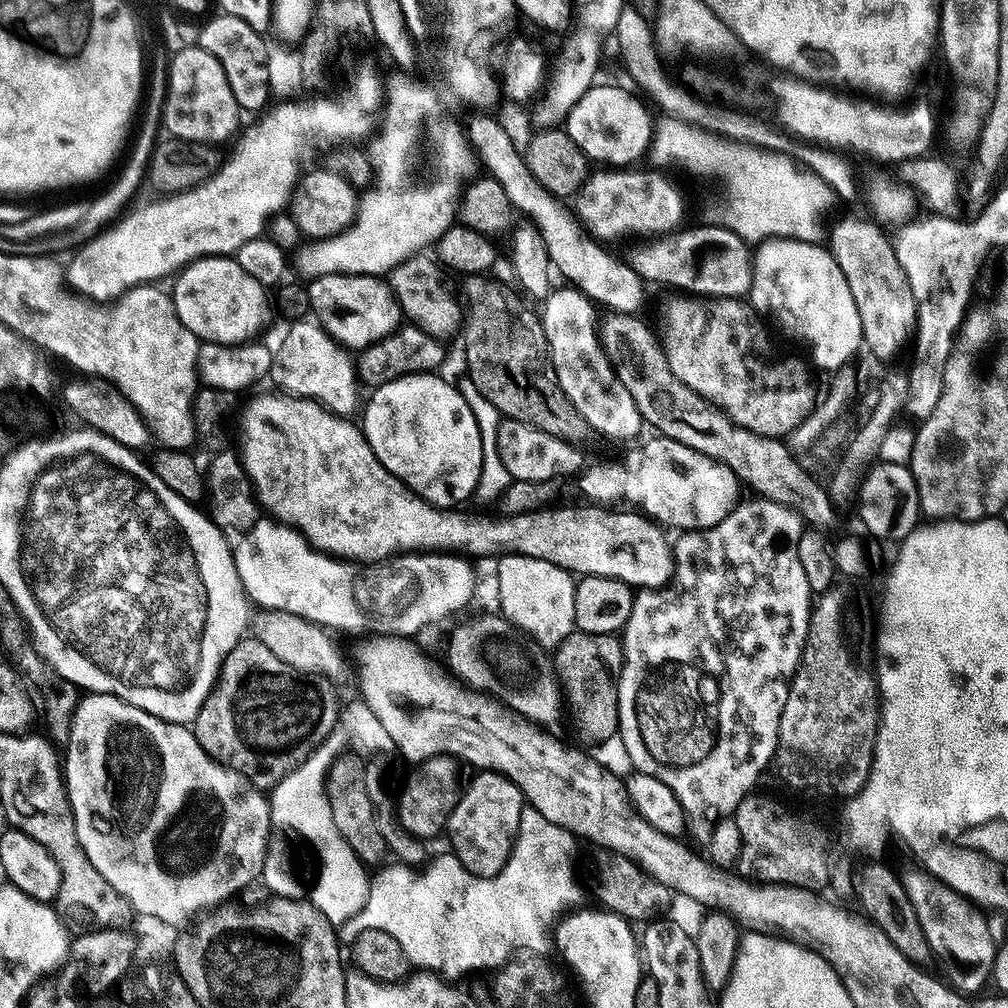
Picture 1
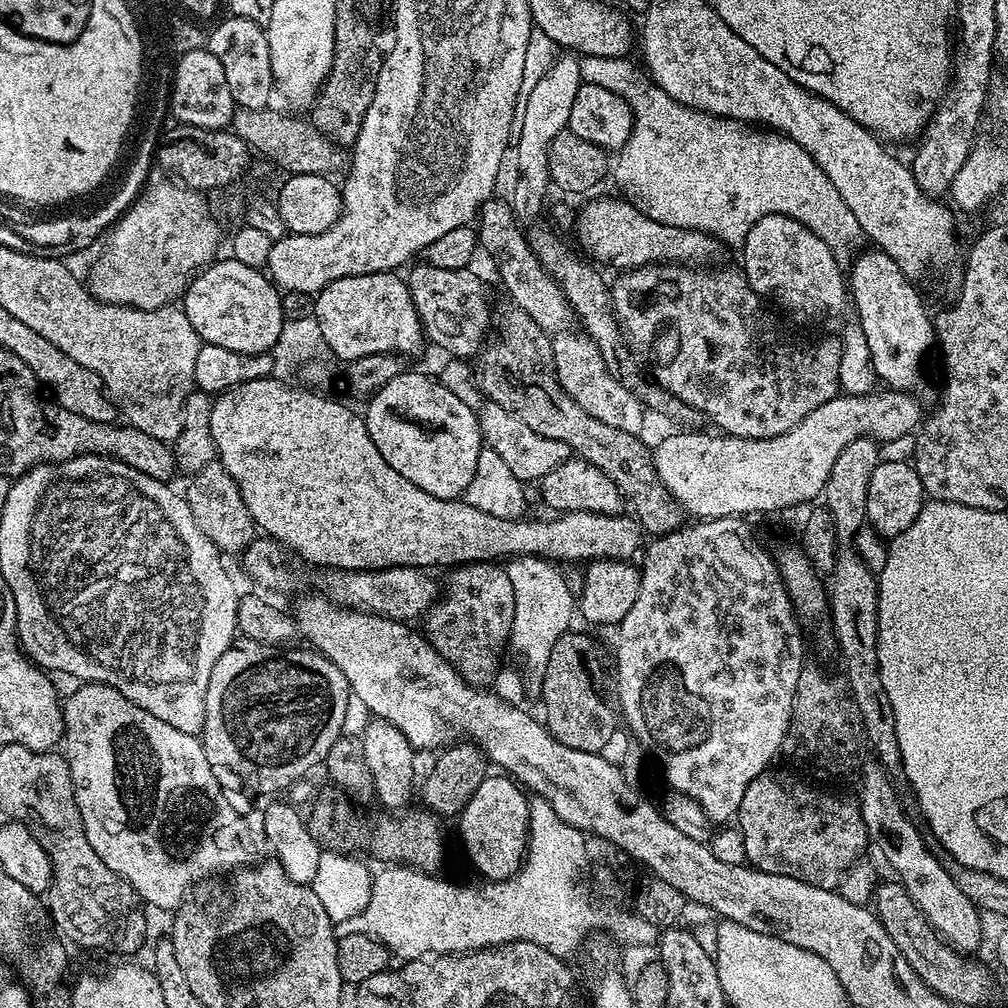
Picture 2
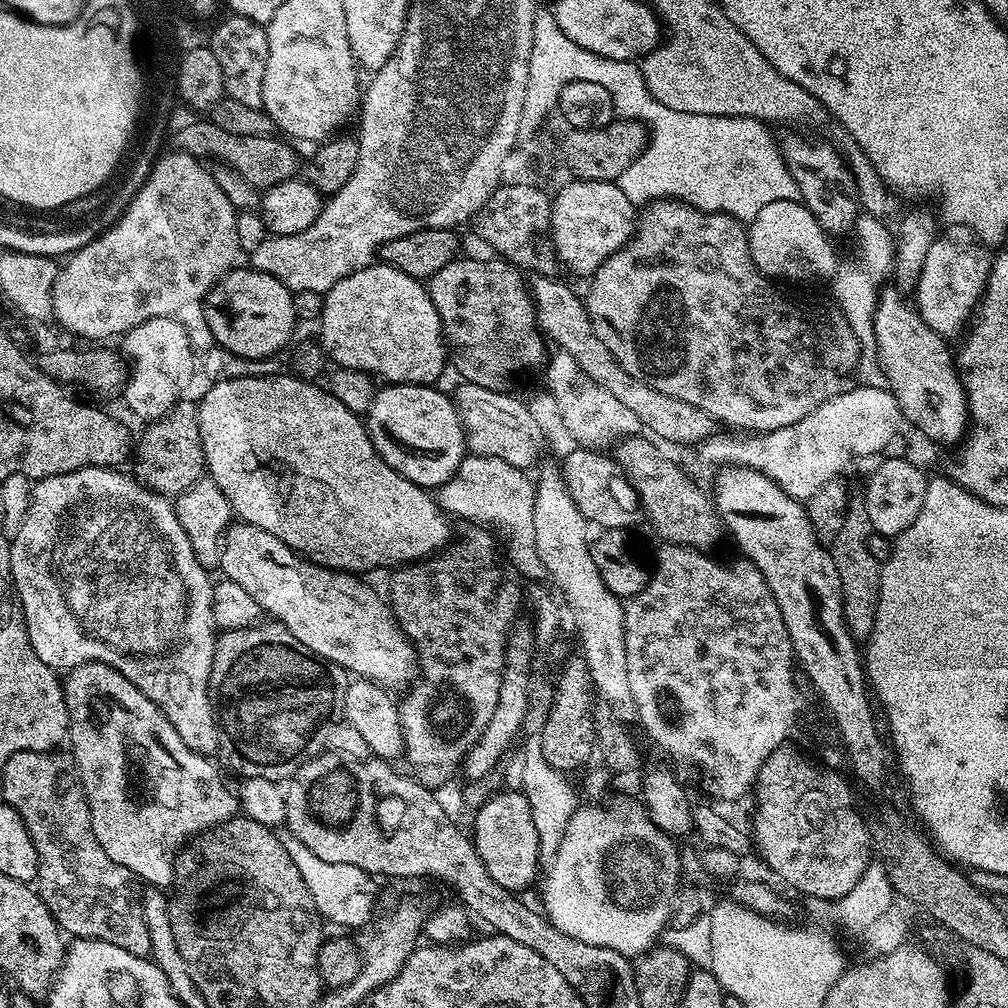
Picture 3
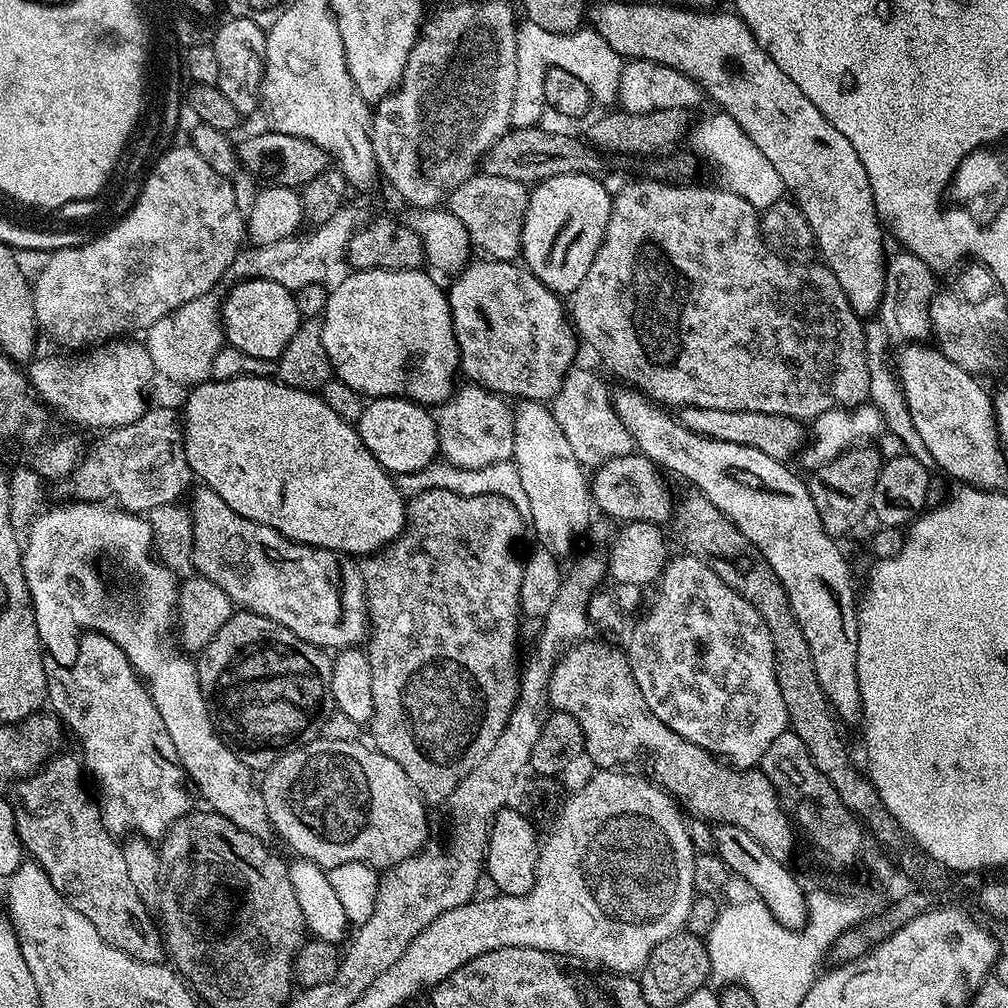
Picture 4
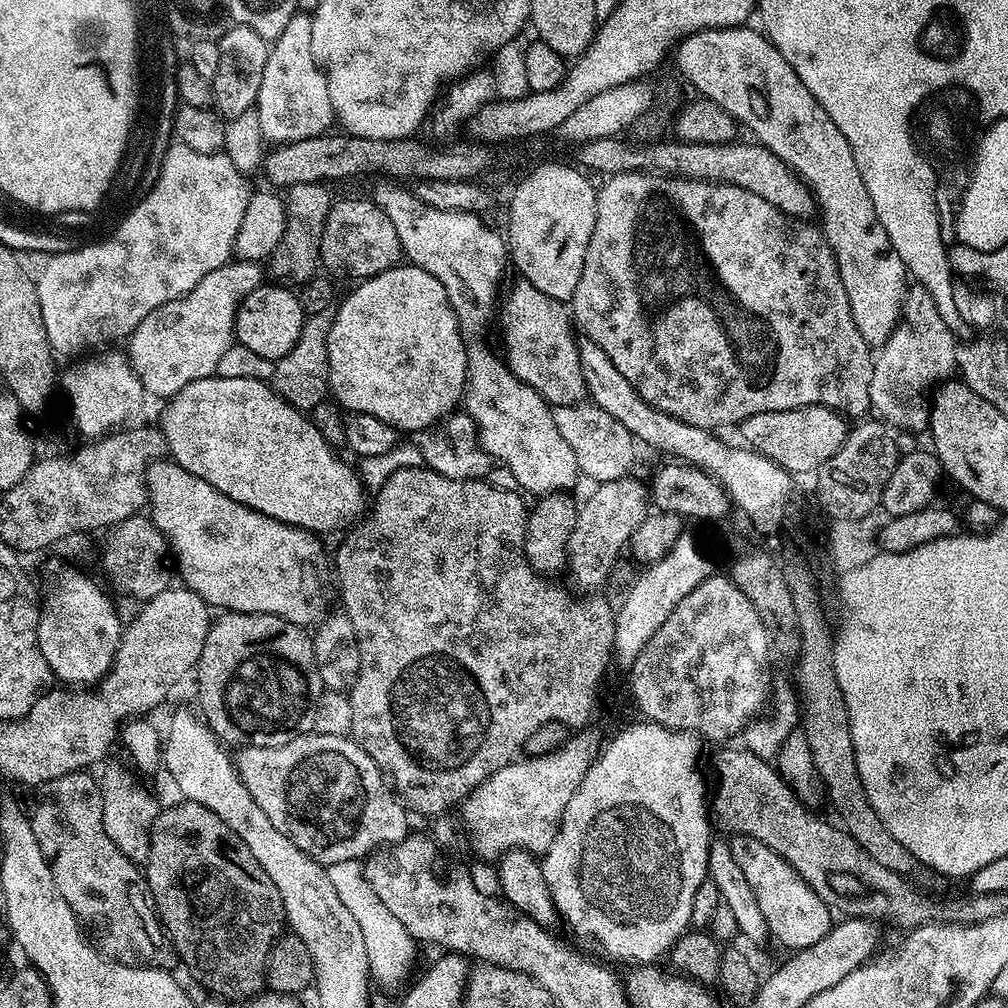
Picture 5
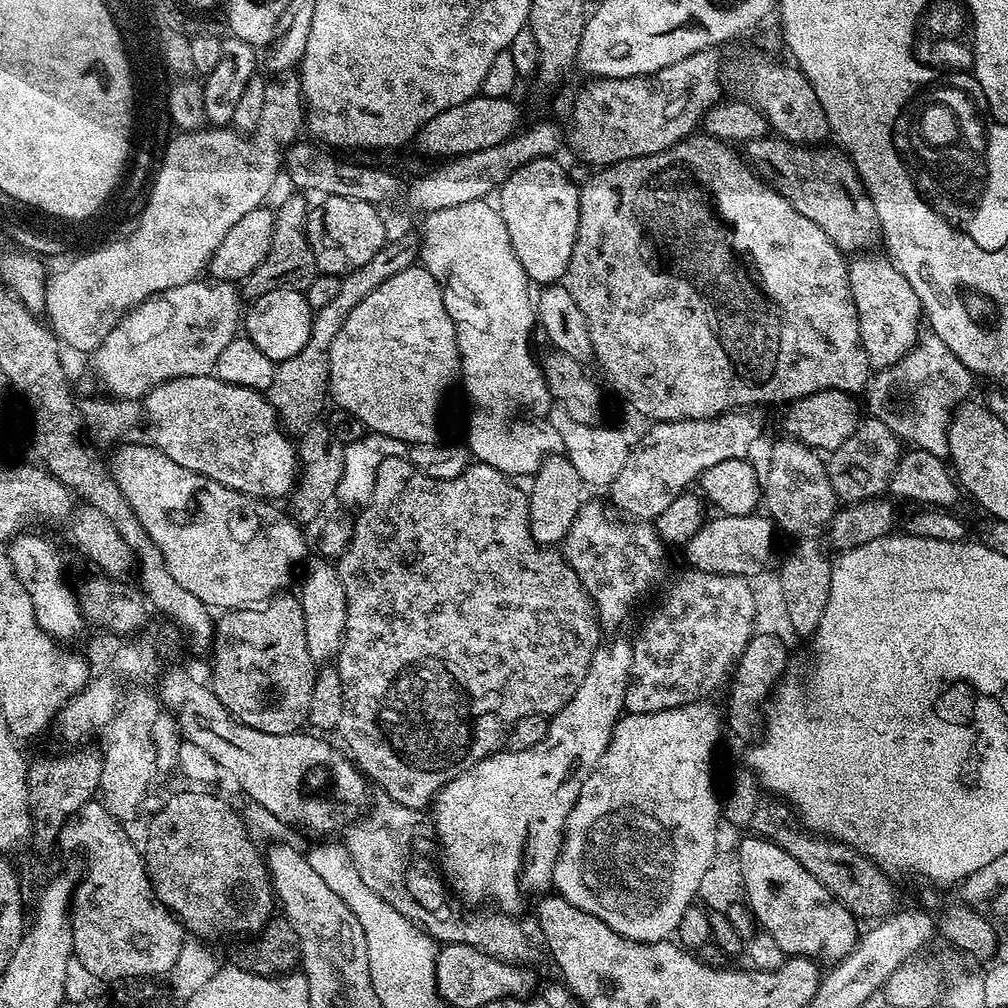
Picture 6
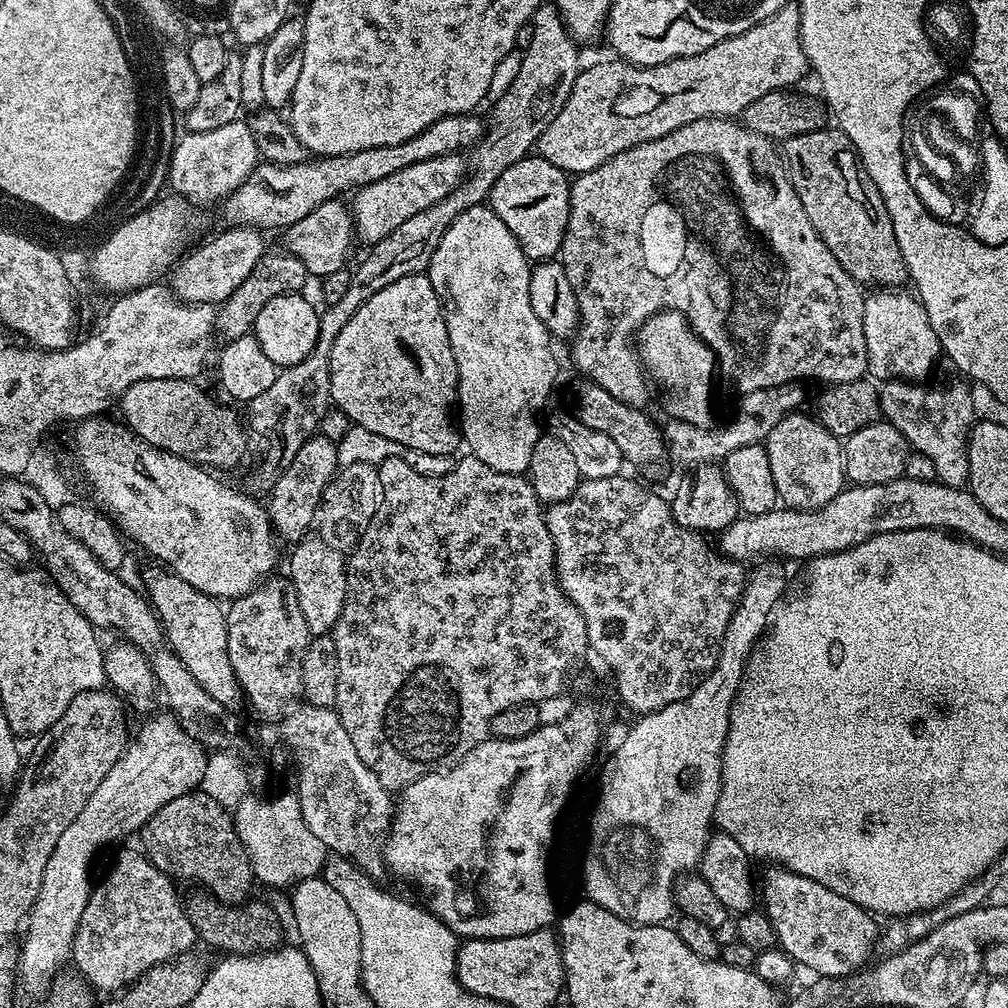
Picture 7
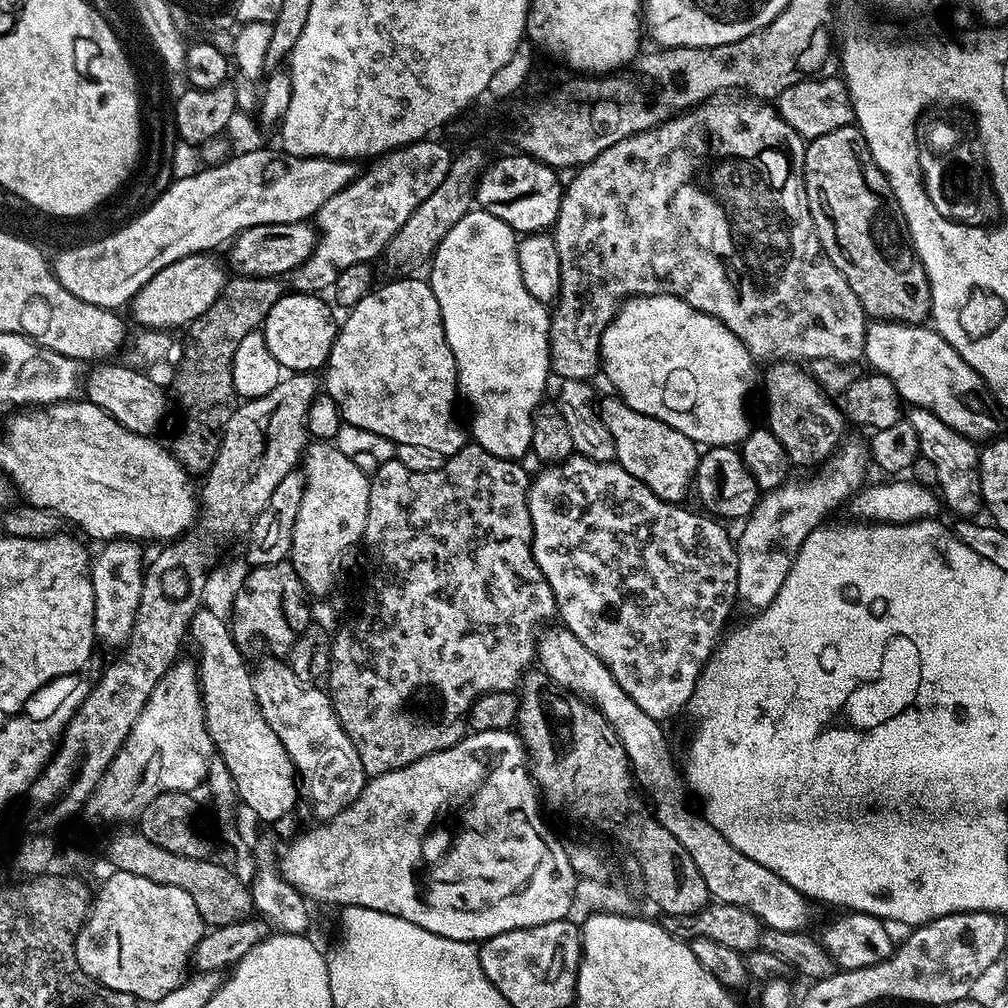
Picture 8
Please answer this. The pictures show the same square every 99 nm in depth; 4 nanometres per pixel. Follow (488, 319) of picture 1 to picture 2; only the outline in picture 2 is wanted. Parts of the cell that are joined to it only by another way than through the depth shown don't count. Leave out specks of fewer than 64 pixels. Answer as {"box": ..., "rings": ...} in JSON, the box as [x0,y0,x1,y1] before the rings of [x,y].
{"box":[478,306,685,536],"rings":[[[508,306],[501,316],[499,313],[490,339],[478,353],[479,360],[478,385],[483,395],[491,403],[502,406],[502,410],[510,410],[514,418],[522,418],[534,434],[554,438],[554,442],[566,445],[569,453],[598,466],[626,497],[645,533],[665,536],[685,523],[685,513],[658,478],[653,453],[643,444],[643,439],[626,434],[626,430],[614,430],[614,426],[606,426],[606,422],[598,422],[598,418],[586,414],[586,410],[562,390],[556,380],[552,336],[544,332],[530,314],[515,306]]]}

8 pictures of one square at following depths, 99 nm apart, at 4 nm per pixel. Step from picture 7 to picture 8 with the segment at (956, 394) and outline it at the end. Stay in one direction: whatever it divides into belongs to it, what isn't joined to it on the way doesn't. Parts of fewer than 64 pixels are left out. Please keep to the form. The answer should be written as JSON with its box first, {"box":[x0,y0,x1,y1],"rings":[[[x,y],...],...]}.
{"box":[906,408,982,518],"rings":[[[912,408],[909,413],[906,420],[916,431],[920,456],[928,459],[936,467],[936,480],[940,483],[938,496],[943,507],[949,508],[956,518],[975,517],[975,512],[981,511],[982,508],[977,445],[954,430],[950,430],[937,416],[930,414],[924,408]]]}

